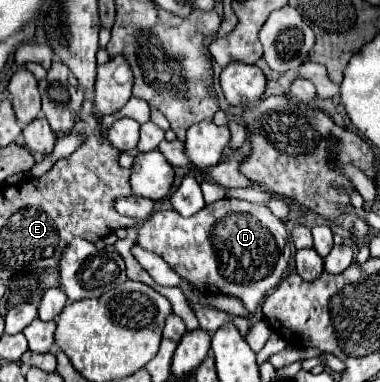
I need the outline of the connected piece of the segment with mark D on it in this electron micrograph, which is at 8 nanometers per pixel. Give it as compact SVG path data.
M223 198L215 204L207 204L197 214L183 218L175 210L153 212L139 228L139 246L159 254L181 278L193 288L205 294L229 294L239 298L249 312L255 312L261 300L281 282L289 264L289 234L285 222L281 222L267 206L257 206L245 200Z

